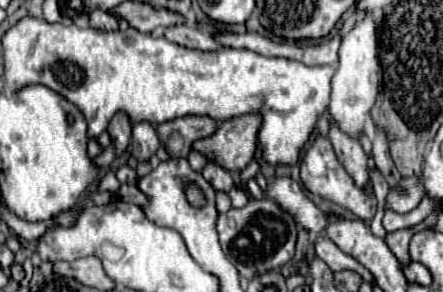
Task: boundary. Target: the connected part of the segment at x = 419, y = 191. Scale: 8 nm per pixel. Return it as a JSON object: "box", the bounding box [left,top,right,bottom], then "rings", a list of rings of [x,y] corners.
{"box":[384,177,426,213],"rings":[[[408,177],[402,179],[398,188],[392,187],[386,195],[386,203],[384,209],[392,209],[396,213],[408,213],[414,207],[418,207],[418,203],[422,201],[422,197],[426,195],[424,191],[424,181],[422,177]]]}

